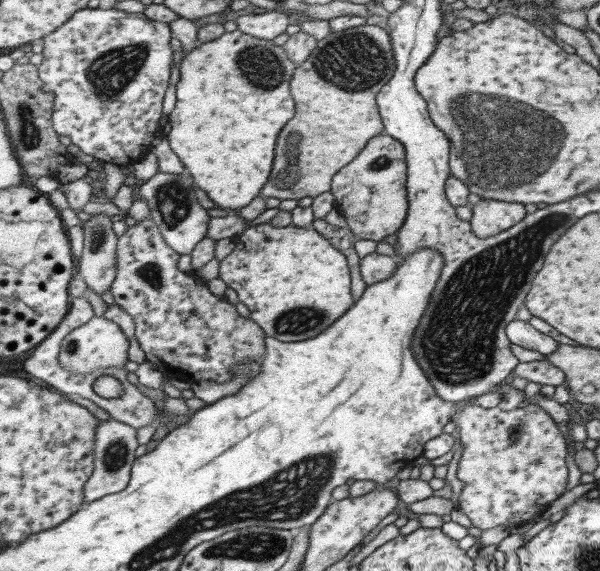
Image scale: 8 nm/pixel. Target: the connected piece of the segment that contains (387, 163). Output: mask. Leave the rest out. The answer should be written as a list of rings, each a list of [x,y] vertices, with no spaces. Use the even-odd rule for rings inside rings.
[[[376,134],[344,167],[341,167],[330,179],[329,192],[335,196],[334,207],[341,213],[347,229],[360,240],[376,243],[398,232],[407,213],[407,196],[405,190],[405,149],[403,145],[389,135]]]

